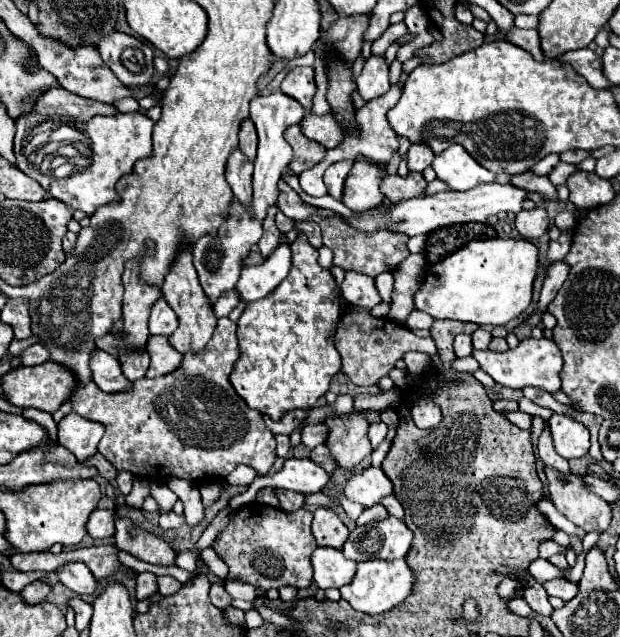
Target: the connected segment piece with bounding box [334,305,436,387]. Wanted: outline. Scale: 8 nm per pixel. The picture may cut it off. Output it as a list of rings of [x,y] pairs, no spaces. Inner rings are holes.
[[[352,305],[340,319],[338,331],[334,335],[334,345],[342,357],[342,373],[360,387],[376,385],[384,375],[394,369],[394,363],[402,359],[402,355],[408,351],[422,351],[430,357],[436,355],[436,345],[432,339],[416,337],[408,327],[396,325],[388,319],[374,319],[368,309],[356,309]]]

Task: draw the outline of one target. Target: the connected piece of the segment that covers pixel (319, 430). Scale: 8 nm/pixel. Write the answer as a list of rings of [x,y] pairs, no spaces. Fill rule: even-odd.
[[[324,423],[320,425],[304,425],[302,429],[302,445],[306,445],[308,449],[314,449],[322,443],[326,443],[328,439],[328,427]]]

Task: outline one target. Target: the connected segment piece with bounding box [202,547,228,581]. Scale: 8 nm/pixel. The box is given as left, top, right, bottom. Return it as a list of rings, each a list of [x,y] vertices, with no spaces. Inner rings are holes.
[[[210,547],[210,549],[206,549],[206,551],[202,551],[202,559],[206,561],[206,565],[208,565],[208,569],[218,577],[218,579],[222,579],[222,581],[226,581],[226,577],[228,577],[228,565],[216,555],[216,551]]]

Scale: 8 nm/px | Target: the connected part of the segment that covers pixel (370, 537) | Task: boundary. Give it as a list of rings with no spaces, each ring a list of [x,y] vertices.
[[[386,517],[382,521],[372,521],[364,527],[356,527],[344,547],[342,553],[352,561],[368,561],[368,559],[400,559],[406,557],[412,545],[412,531],[404,525],[404,521],[396,517]]]

